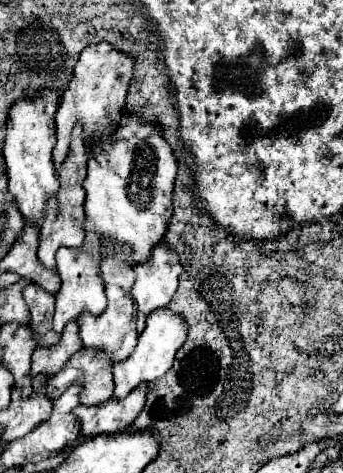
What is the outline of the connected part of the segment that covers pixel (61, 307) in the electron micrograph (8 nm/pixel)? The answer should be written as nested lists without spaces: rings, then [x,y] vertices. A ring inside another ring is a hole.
[[[87,233],[81,249],[61,247],[57,251],[57,271],[61,277],[61,289],[55,295],[55,299],[57,299],[55,315],[53,315],[53,331],[55,333],[63,333],[63,327],[69,321],[75,321],[77,317],[81,317],[83,313],[101,315],[105,311],[107,297],[105,297],[105,289],[103,289],[103,281],[101,281],[101,273],[99,273],[99,265],[97,265],[97,255],[99,255],[97,249],[99,249],[97,235]]]

